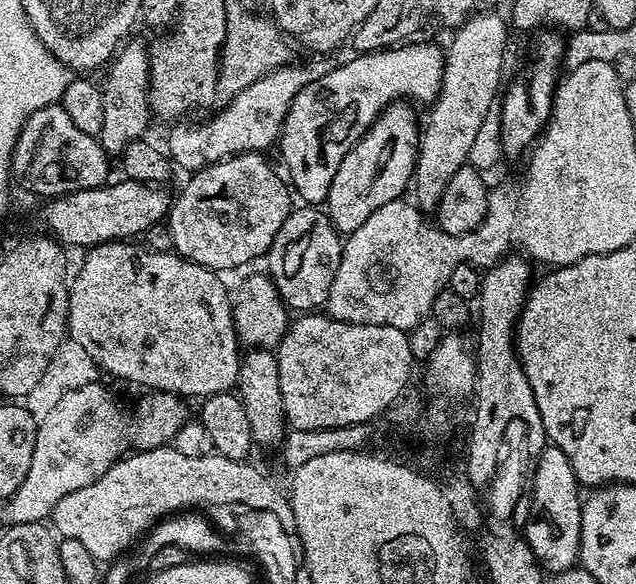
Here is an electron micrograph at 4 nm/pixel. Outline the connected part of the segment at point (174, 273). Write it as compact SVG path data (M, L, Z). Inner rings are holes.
M111 240L107 244L95 244L84 253L85 261L81 269L76 269L71 280L69 289L69 322L67 325L67 336L70 341L78 343L87 350L102 373L110 372L129 384L142 384L145 390L156 390L158 392L172 392L182 398L197 396L204 398L214 396L220 392L233 392L237 387L237 379L241 374L241 358L243 355L242 345L237 339L237 327L233 321L233 305L231 303L231 292L225 289L222 277L214 272L212 268L204 268L190 260L184 260L176 252L153 252L137 242L126 242L123 240Z

